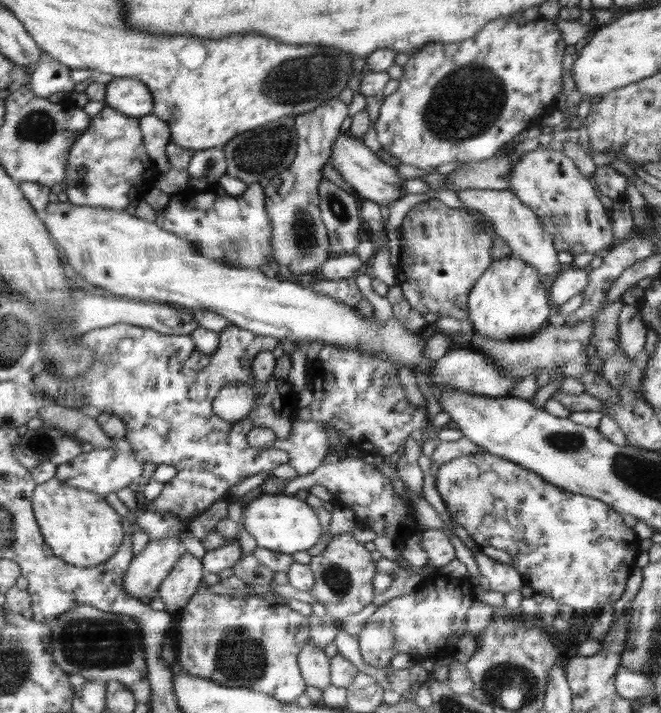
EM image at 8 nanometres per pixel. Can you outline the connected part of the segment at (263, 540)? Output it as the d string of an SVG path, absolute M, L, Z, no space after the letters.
M264 494L254 498L243 509L242 524L250 535L254 536L258 547L279 553L294 554L300 550L308 550L318 543L322 536L322 526L318 519L318 510L308 505L306 501L296 498L296 495Z

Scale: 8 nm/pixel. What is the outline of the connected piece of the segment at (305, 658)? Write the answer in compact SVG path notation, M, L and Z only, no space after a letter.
M309 640L298 654L298 667L306 685L323 690L330 686L329 658L325 650Z

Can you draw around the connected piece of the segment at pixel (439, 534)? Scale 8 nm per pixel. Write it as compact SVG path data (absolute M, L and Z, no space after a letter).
M442 529L422 530L422 548L428 556L426 565L445 569L449 562L456 559L456 550Z

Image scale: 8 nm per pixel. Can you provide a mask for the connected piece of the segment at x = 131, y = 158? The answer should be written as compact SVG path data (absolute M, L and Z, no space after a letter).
M105 105L71 149L67 179L63 184L68 200L76 206L112 211L123 211L132 202L142 200L157 179L154 163L146 151L139 117L122 114Z

